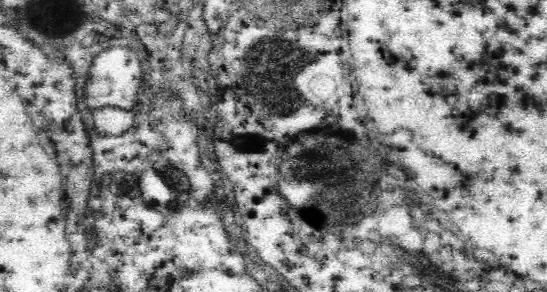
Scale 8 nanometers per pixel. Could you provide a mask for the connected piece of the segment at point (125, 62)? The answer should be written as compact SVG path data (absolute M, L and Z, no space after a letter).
M112 47L104 49L92 63L90 77L86 83L86 93L84 99L88 107L86 111L91 111L101 107L120 107L128 111L134 111L134 101L138 95L138 87L142 83L142 63L136 57L136 53L128 47Z

